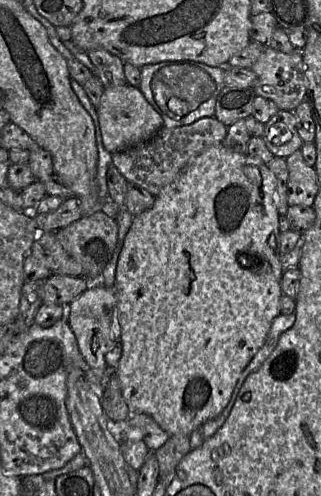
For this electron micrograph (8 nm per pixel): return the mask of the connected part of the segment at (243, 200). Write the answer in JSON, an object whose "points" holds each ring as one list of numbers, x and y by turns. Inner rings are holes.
{"points":[[224,144,212,146,196,156,168,186,155,197,153,206,134,216,119,254,115,293,117,297,119,340,122,354,115,370,122,394,131,413,146,413,169,436,190,435,194,429,216,418,229,403,235,385,251,359,262,347,273,319,280,313,282,266,279,253,279,212,274,202,275,176,258,157,230,150]]}

